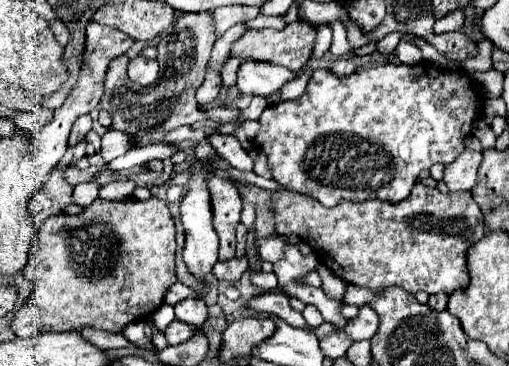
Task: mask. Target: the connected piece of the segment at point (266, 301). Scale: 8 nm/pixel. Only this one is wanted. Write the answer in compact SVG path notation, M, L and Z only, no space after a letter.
M279 291L261 293L261 295L253 297L253 299L247 303L247 307L253 309L253 311L267 311L267 313L273 313L273 315L281 317L283 321L287 321L289 325L293 325L293 327L311 329L309 325L305 325L305 319L301 317L301 313L297 313L297 311L291 309L289 297L287 297L285 293L279 293Z

